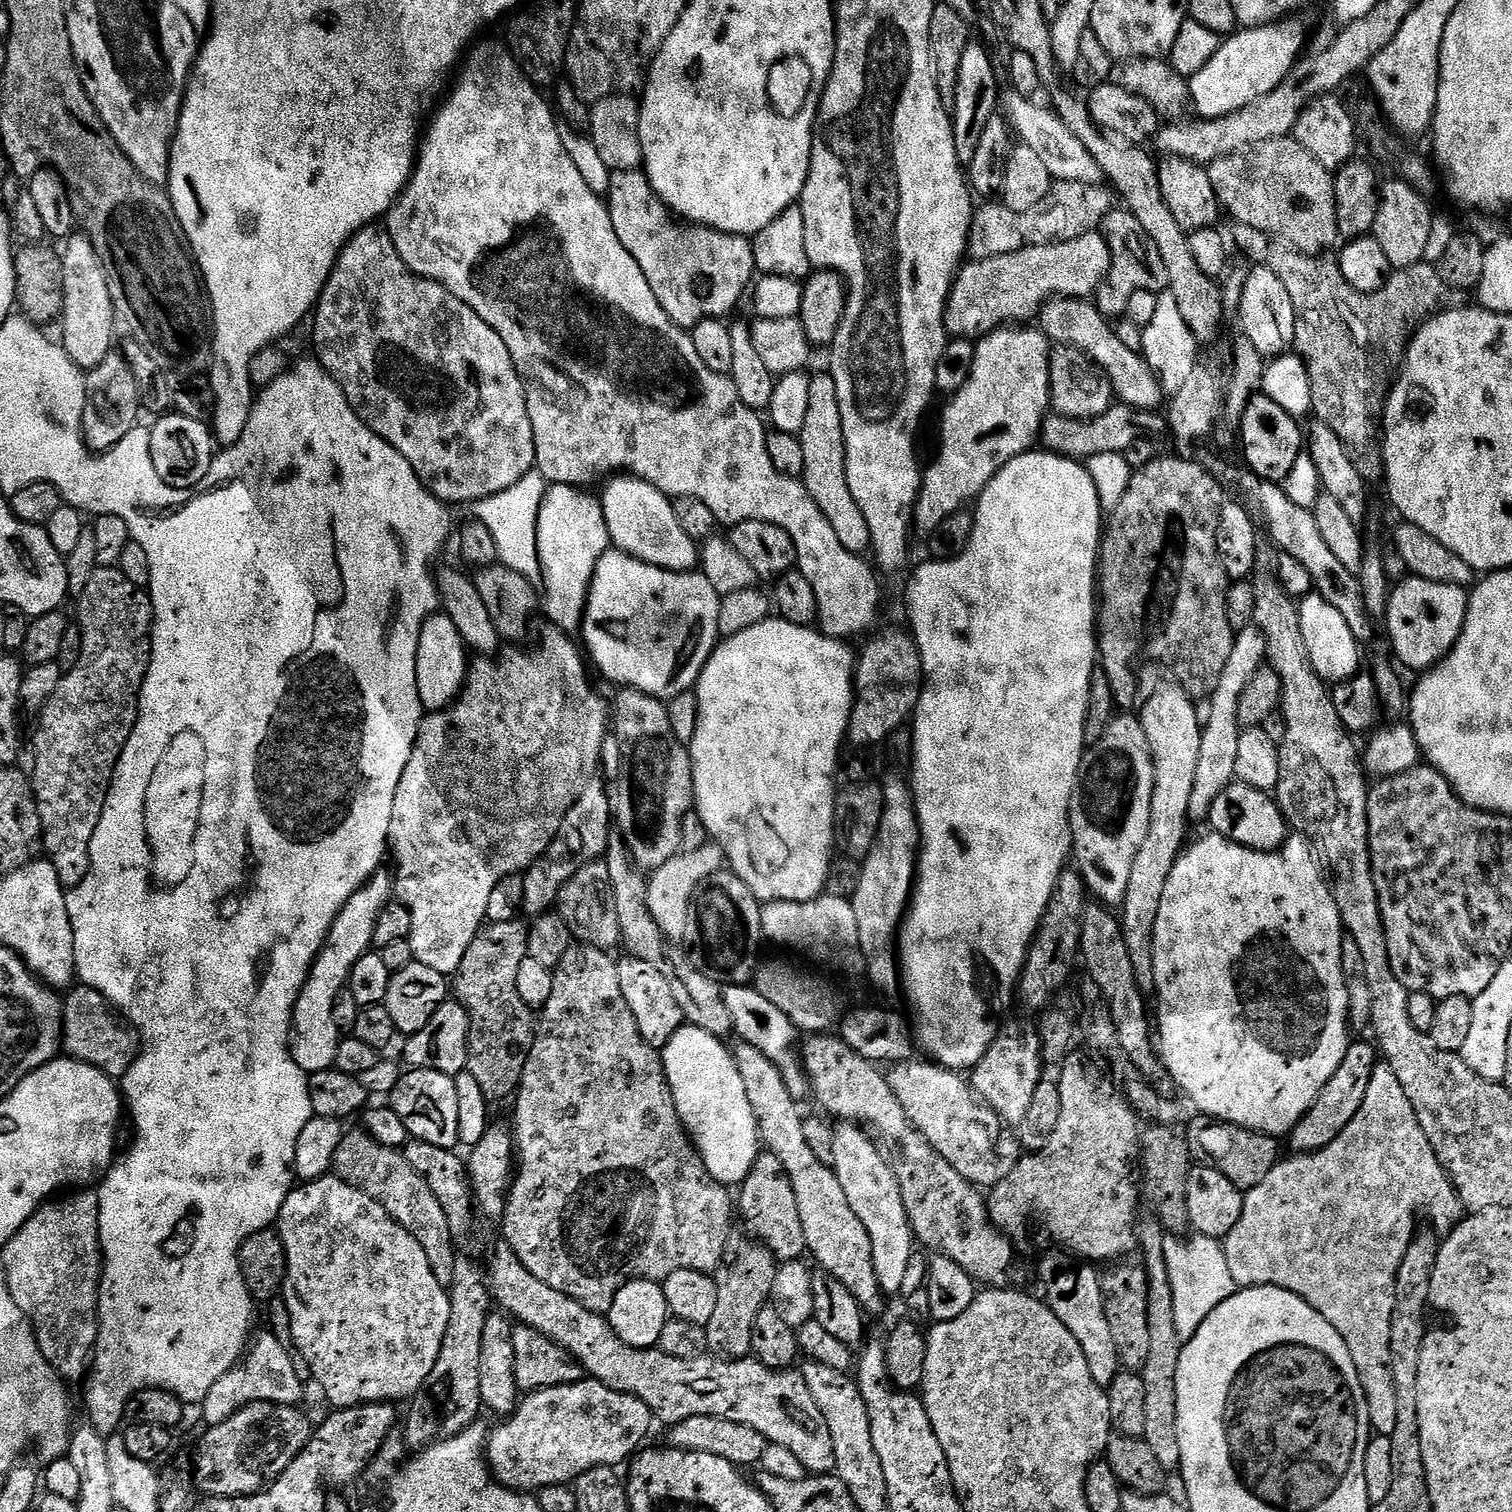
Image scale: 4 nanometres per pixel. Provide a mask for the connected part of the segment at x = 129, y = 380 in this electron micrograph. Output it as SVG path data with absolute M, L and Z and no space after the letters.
M111 352L102 362L98 362L98 366L91 368L84 385L86 406L80 419L84 442L97 454L109 452L111 448L118 446L118 442L122 442L122 438L126 438L126 434L130 434L132 428L137 427L135 418L141 406L134 374L124 355Z

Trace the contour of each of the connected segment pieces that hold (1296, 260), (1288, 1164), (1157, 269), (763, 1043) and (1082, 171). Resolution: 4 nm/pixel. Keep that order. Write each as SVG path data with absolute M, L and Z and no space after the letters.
M1243 226L1235 229L1236 240L1234 236L1234 244L1240 248L1245 248L1248 251L1248 256L1253 261L1253 265L1269 268L1274 270L1274 274L1278 274L1278 278L1282 278L1282 286L1286 286L1286 290L1290 294L1290 302L1294 302L1294 310L1296 311L1296 342L1294 345L1295 355L1299 356L1304 361L1306 370L1310 374L1310 390L1312 391L1312 412L1315 419L1319 423L1330 426L1330 430L1334 430L1334 434L1338 434L1338 438L1342 438L1342 442L1348 447L1348 453L1352 455L1352 459L1356 461L1358 466L1358 474L1362 474L1364 483L1369 486L1378 485L1384 478L1384 453L1382 451L1382 421L1384 419L1384 405L1388 402L1388 393L1392 391L1392 385L1404 363L1404 356L1408 353L1408 343L1412 337L1416 335L1416 329L1424 323L1425 320L1432 319L1437 312L1445 311L1453 303L1454 297L1453 288L1448 286L1446 282L1439 277L1439 270L1437 265L1432 262L1421 262L1410 266L1409 268L1398 268L1393 271L1388 284L1381 292L1359 292L1354 290L1354 286L1350 286L1350 282L1346 282L1346 278L1340 276L1340 266L1335 259L1324 260L1323 255L1306 256L1304 252L1298 251L1294 246L1290 246L1279 238L1271 238L1266 234L1262 234L1253 228L1246 228Z
M1387 1062L1377 1063L1373 1070L1373 1078L1370 1079L1370 1086L1367 1087L1366 1098L1363 1099L1361 1109L1354 1115L1350 1124L1325 1148L1307 1154L1296 1154L1292 1158L1293 1160L1281 1159L1270 1170L1270 1174L1262 1178L1262 1182L1258 1182L1258 1186L1243 1193L1244 1205L1241 1218L1234 1226L1234 1230L1222 1241L1227 1265L1230 1266L1234 1282L1240 1288L1274 1286L1282 1290L1290 1290L1290 1294L1298 1294L1298 1298L1302 1298L1311 1308L1318 1310L1318 1314L1322 1314L1322 1318L1326 1318L1326 1322L1330 1322L1330 1326L1334 1326L1334 1330L1342 1334L1342 1342L1346 1342L1350 1350L1350 1358L1354 1358L1354 1366L1358 1370L1358 1378L1366 1394L1373 1433L1391 1438L1394 1434L1394 1426L1398 1426L1398 1394L1394 1386L1390 1358L1390 1322L1394 1314L1398 1266L1402 1266L1402 1258L1406 1258L1406 1250L1410 1250L1412 1239L1416 1237L1418 1231L1416 1216L1432 1216L1435 1212L1446 1211L1452 1204L1453 1221L1459 1222L1466 1215L1464 1203L1456 1199L1456 1189L1452 1186L1452 1179L1446 1174L1442 1162L1438 1162L1438 1154L1434 1154L1434 1146L1430 1146L1430 1138L1426 1138L1426 1130L1422 1130L1418 1122L1418 1114L1414 1114L1414 1106L1410 1106L1410 1098L1406 1098L1406 1090L1402 1090L1402 1082L1398 1082L1398 1074L1394 1074L1394 1070Z
M1114 208L1101 224L1100 230L1111 252L1111 268L1106 279L1106 288L1109 288L1110 292L1099 291L1096 305L1108 319L1116 320L1125 315L1132 295L1136 292L1146 290L1158 294L1162 289L1165 291L1168 275L1153 239L1146 234L1142 222L1128 209Z
M730 984L724 988L724 1001L726 1010L730 1010L730 1022L732 1032L740 1035L739 1039L743 1043L749 1044L755 1050L760 1050L778 1068L782 1078L788 1087L790 1094L797 1101L803 1101L810 1092L808 1075L804 1073L804 1066L801 1057L798 1055L798 1029L774 1006L774 1002L769 1002L767 998L762 998L762 994L754 986L748 984Z
M1009 91L1007 95L1005 100L1003 97L1002 108L1010 121L1011 131L1016 136L1020 135L1019 143L1030 146L1042 158L1043 165L1047 167L1053 181L1105 183L1104 171L1094 158L1094 154L1090 154L1090 150L1086 150L1086 146L1074 134L1070 134L1070 130L1066 130L1062 118L1057 116L1051 107L1032 108L1033 101L1029 97L1019 96L1014 91Z

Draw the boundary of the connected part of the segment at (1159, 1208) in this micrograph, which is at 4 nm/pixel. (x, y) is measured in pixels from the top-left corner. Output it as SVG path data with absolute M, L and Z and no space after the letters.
M1160 1123L1145 1127L1140 1138L1142 1188L1147 1199L1149 1196L1156 1206L1155 1219L1169 1233L1184 1234L1190 1228L1187 1214L1187 1178L1194 1167L1194 1159L1187 1139L1181 1133L1179 1136L1174 1129Z

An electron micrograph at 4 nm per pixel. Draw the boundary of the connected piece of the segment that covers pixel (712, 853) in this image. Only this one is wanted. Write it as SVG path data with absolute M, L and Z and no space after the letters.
M709 842L698 850L683 850L677 852L670 862L658 866L647 877L650 889L650 903L654 920L658 922L658 930L666 934L666 938L673 942L680 942L688 935L690 926L690 902L694 898L694 890L710 878L710 874L721 871L725 867L726 857L723 849L715 842Z

